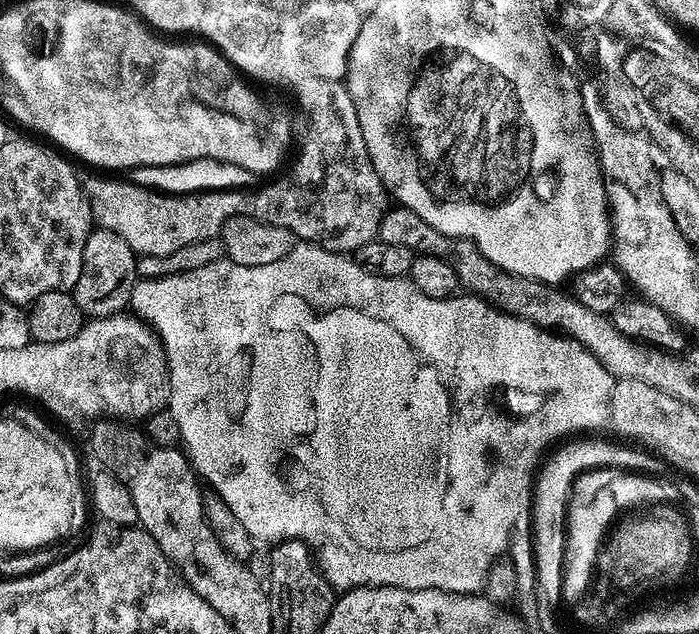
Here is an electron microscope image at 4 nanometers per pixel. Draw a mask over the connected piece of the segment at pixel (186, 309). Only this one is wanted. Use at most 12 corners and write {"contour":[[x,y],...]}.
{"contour":[[345,253],[137,279],[197,477],[479,593],[580,344]]}

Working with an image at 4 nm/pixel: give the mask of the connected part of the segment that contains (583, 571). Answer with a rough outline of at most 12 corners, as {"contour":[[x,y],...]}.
{"contour":[[628,470],[575,479],[566,504],[565,603],[590,584],[599,550],[628,503]]}

